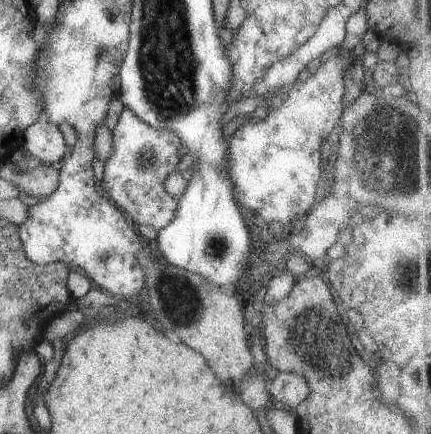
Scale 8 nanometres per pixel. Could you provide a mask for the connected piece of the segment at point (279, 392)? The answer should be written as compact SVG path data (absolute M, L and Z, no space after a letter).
M280 373L268 383L269 395L294 411L310 393L307 381L295 373Z

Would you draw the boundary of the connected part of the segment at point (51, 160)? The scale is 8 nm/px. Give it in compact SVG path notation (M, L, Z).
M42 118L22 134L22 145L35 162L54 165L66 154L67 143L56 125Z

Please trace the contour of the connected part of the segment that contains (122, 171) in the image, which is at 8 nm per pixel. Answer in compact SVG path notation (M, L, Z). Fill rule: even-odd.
M127 107L122 110L111 134L112 153L105 161L102 188L118 209L130 214L130 222L135 227L146 225L162 231L174 218L178 206L178 200L165 191L164 181L174 171L181 170L187 174L186 159L178 156L181 148L178 136L174 136L174 132L150 127ZM162 194L167 194L166 198Z

